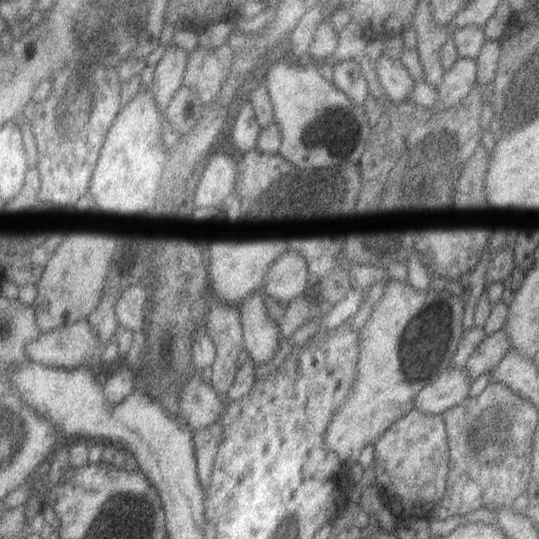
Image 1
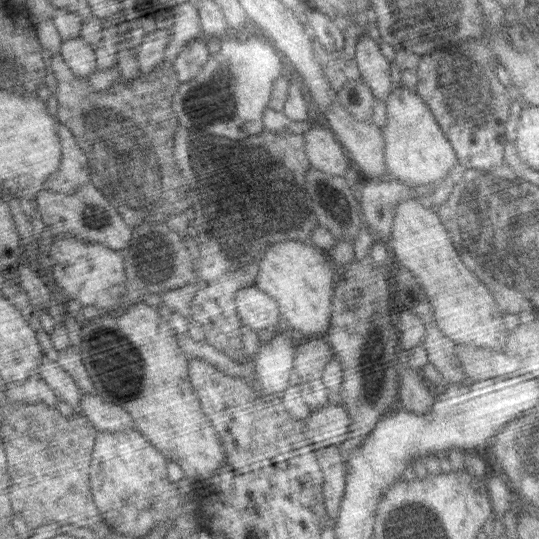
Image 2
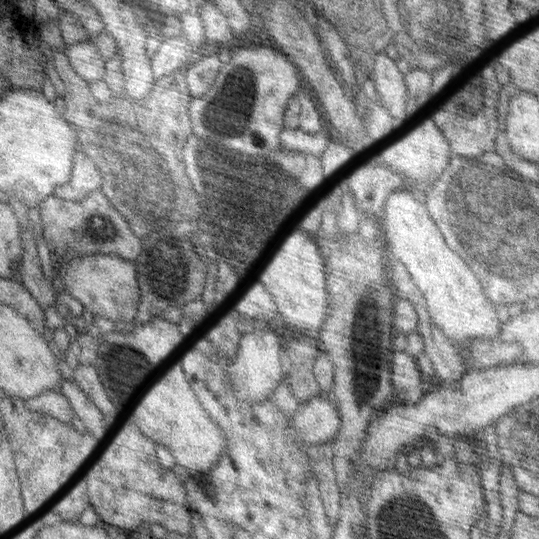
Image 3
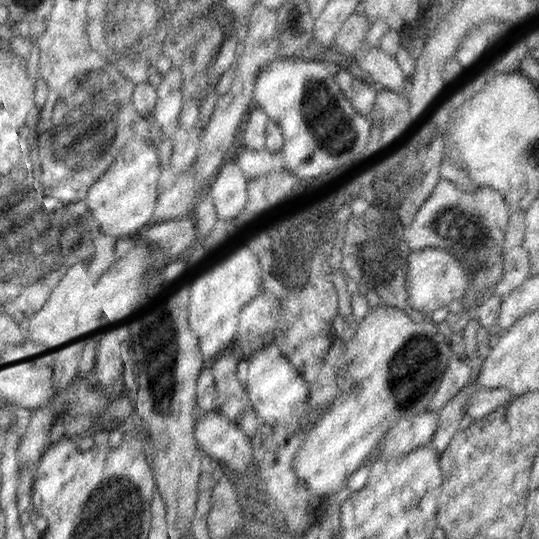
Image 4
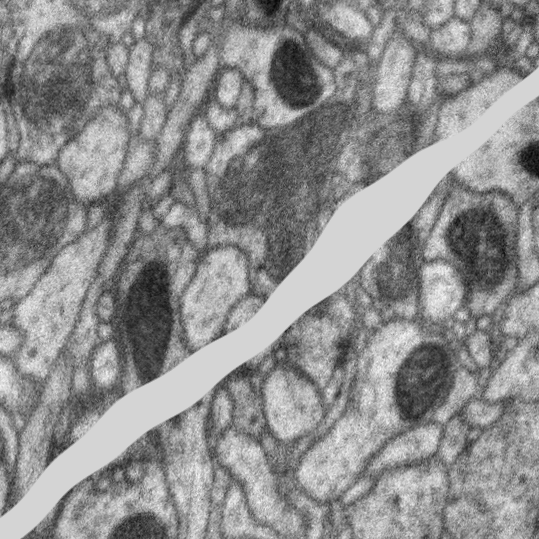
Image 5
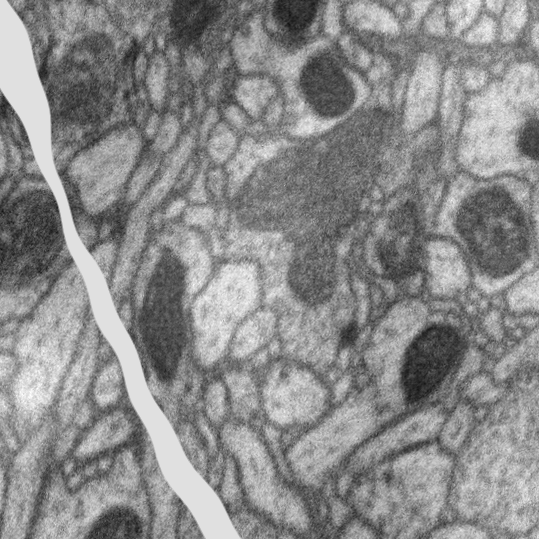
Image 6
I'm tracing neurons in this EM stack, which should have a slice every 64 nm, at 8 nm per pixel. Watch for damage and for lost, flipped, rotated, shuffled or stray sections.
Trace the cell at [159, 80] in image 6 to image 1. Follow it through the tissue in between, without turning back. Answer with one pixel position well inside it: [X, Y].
[168, 75]

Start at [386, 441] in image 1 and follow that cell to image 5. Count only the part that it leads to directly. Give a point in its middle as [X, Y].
[401, 519]

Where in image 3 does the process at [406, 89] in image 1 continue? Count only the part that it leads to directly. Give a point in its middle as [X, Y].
[174, 53]

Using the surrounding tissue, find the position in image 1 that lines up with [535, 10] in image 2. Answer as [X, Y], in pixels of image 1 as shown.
[3, 19]

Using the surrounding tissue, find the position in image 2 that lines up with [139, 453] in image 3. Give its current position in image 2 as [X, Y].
[151, 467]

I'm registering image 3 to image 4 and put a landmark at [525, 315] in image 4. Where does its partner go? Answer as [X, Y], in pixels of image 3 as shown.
[22, 320]

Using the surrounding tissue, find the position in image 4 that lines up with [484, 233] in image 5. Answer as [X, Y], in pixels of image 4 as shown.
[475, 227]

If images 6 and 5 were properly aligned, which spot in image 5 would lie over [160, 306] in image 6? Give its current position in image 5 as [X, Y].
[145, 295]

